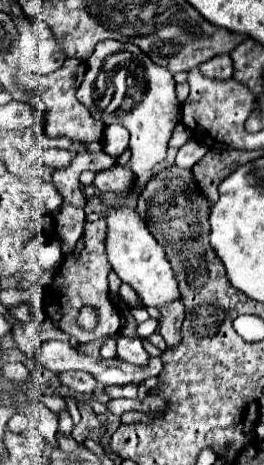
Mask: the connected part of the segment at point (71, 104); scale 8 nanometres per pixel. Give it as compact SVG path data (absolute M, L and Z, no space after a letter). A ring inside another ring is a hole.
M66 60L66 64L58 70L52 72L48 76L40 76L38 80L24 80L18 78L20 84L26 84L26 88L34 88L34 92L38 92L46 104L46 134L52 138L58 136L66 136L70 140L78 140L84 144L96 142L102 138L104 132L104 122L102 120L94 120L92 114L88 112L88 108L76 100L74 92L78 90L78 84L84 80L84 72L86 72L86 64L80 60Z

